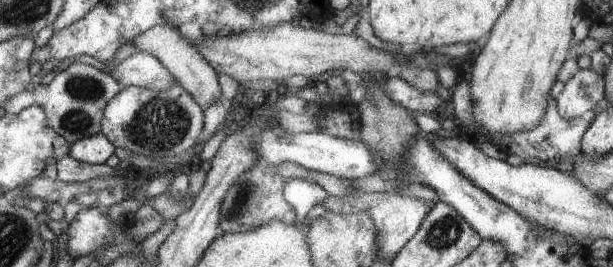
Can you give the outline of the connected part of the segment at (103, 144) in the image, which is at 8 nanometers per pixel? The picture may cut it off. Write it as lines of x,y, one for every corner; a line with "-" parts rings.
100,132
96,136
82,138
71,144
70,156
76,160
90,164
106,164
114,154
116,145
106,134

